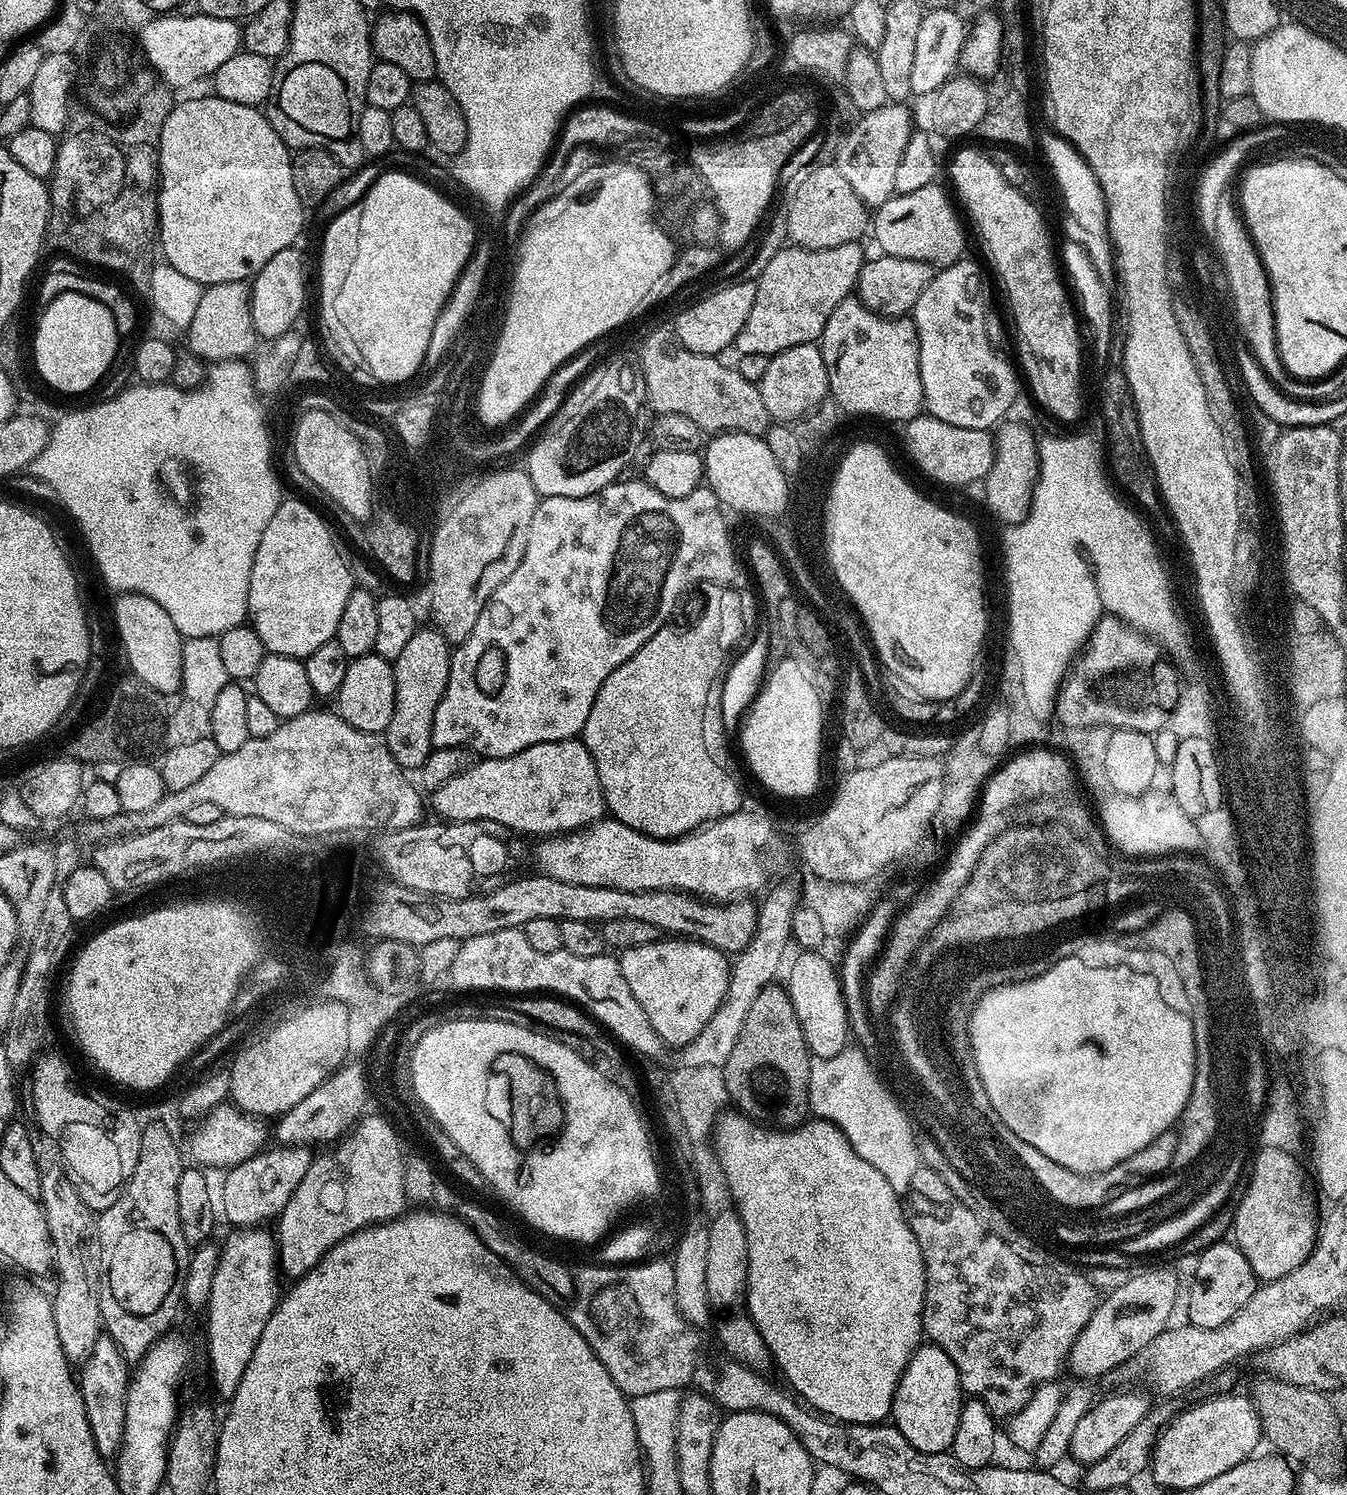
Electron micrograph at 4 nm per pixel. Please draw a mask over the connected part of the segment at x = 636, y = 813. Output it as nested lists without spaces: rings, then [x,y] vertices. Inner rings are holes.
[[[665,626],[602,682],[602,690],[598,690],[594,706],[590,706],[590,718],[586,718],[582,739],[586,750],[590,750],[590,758],[594,758],[604,806],[611,819],[647,836],[674,840],[711,820],[741,811],[741,785],[734,778],[724,776],[724,772],[708,760],[708,752],[704,752],[704,744],[700,744],[700,708],[706,703],[708,680],[712,680],[712,672],[720,668],[720,652],[724,652],[724,648],[720,648],[720,640],[716,640],[714,626],[706,626],[700,632],[692,632],[688,627],[675,632],[672,626]]]

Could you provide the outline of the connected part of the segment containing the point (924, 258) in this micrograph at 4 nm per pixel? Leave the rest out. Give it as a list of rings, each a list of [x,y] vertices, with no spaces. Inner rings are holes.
[[[933,182],[910,194],[891,196],[882,207],[875,209],[871,217],[870,232],[880,243],[879,251],[885,256],[914,258],[937,269],[948,268],[961,259],[964,252],[964,232],[960,220],[952,209],[953,201]],[[952,203],[952,204],[951,204]]]

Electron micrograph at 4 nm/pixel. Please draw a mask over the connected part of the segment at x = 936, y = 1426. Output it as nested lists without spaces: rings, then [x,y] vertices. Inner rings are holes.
[[[924,1342],[913,1352],[910,1362],[904,1368],[900,1381],[896,1384],[896,1393],[892,1399],[891,1423],[919,1452],[948,1452],[954,1442],[954,1430],[958,1430],[960,1405],[962,1403],[962,1389],[958,1370],[954,1362],[950,1362],[950,1354],[942,1350],[937,1344]]]

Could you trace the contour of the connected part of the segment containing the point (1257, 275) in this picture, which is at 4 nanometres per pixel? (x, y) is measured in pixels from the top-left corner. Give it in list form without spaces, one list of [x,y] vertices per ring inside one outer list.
[[[1227,190],[1219,199],[1219,209],[1215,220],[1216,236],[1220,236],[1220,248],[1215,255],[1218,257],[1221,252],[1224,252],[1224,255],[1218,258],[1218,264],[1224,267],[1224,276],[1228,279],[1228,292],[1232,295],[1230,305],[1239,331],[1247,347],[1256,356],[1256,360],[1264,368],[1264,372],[1275,387],[1292,398],[1296,393],[1296,388],[1304,388],[1308,381],[1301,380],[1299,376],[1293,376],[1283,362],[1276,364],[1276,357],[1280,355],[1280,350],[1276,347],[1276,317],[1272,302],[1272,286],[1268,279],[1268,272],[1264,268],[1264,262],[1260,259],[1260,252],[1252,242],[1241,209],[1234,203],[1231,191]]]

